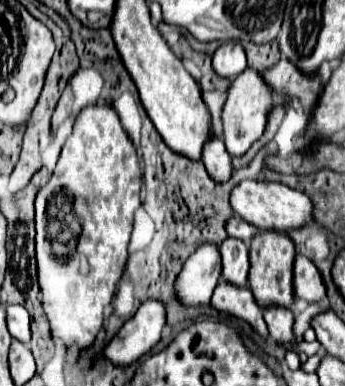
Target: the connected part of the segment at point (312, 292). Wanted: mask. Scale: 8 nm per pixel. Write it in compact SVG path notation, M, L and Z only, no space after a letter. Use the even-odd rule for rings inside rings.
M297 254L293 262L293 292L295 298L307 302L323 302L327 296L319 270L309 258L301 254Z

